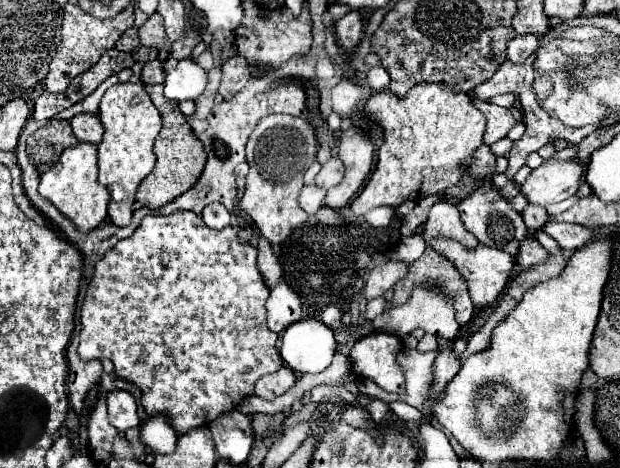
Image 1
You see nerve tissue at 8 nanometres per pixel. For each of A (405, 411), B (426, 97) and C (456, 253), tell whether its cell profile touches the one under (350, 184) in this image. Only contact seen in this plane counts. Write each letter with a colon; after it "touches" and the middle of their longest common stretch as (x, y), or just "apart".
A: apart
B: touches (364, 183)
C: apart

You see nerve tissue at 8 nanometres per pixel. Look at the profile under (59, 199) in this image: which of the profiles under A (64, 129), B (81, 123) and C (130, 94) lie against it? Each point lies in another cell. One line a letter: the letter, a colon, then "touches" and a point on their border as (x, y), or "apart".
A: touches (59, 156)
B: touches (88, 142)
C: touches (102, 184)

